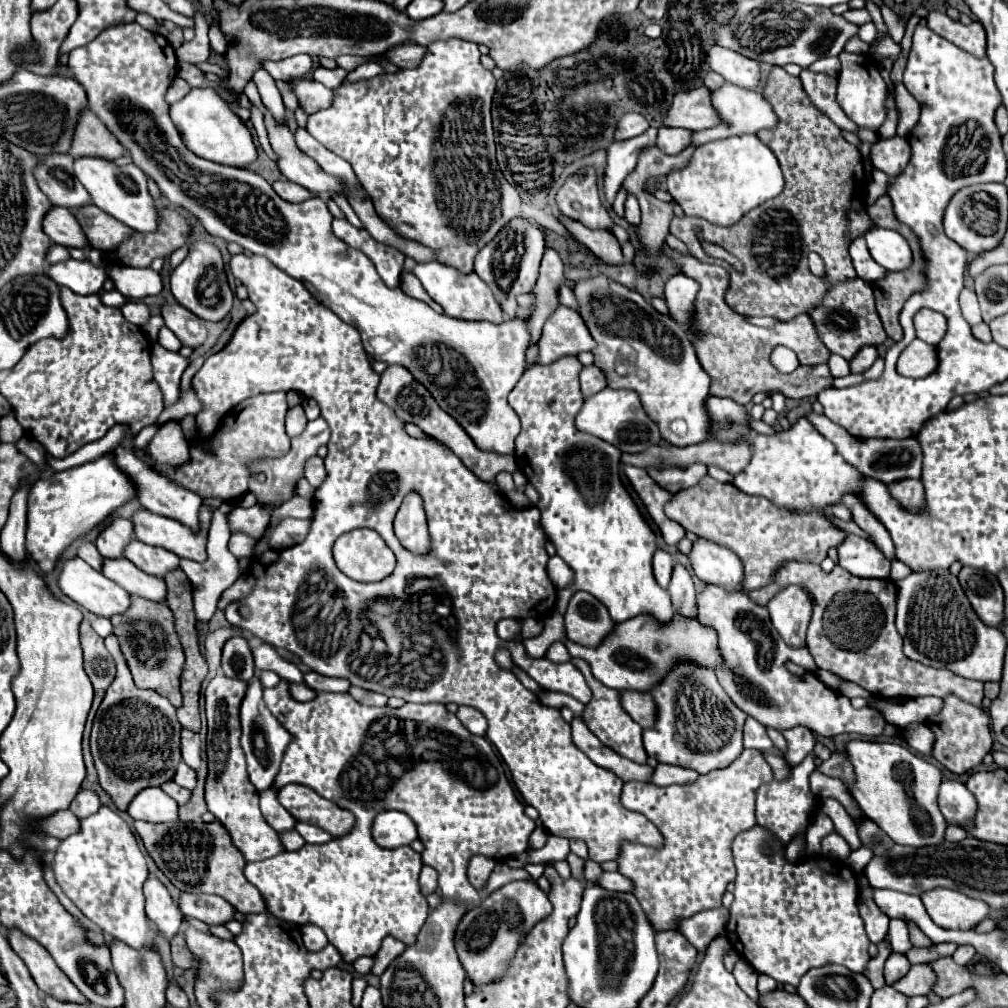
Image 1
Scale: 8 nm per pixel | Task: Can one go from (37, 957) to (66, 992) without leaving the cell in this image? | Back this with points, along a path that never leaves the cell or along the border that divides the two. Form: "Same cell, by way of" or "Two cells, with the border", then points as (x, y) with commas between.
Same cell, by way of (54, 976)

